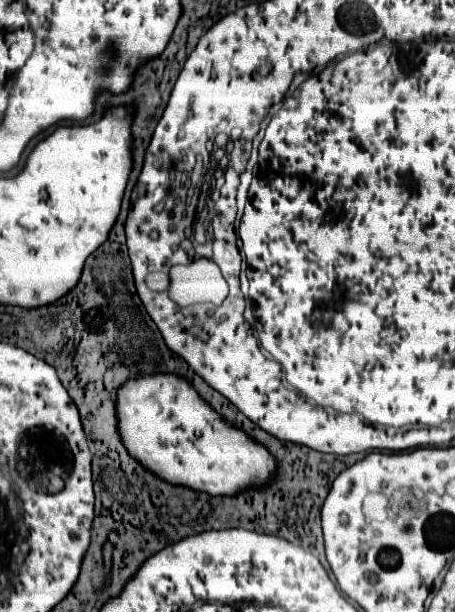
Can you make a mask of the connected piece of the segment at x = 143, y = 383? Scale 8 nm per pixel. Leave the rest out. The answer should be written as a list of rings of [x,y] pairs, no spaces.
[[[154,374],[128,380],[118,390],[118,430],[122,434],[122,442],[128,452],[138,458],[148,470],[158,474],[162,480],[170,484],[188,486],[192,490],[204,490],[212,496],[218,494],[236,494],[250,486],[266,486],[272,480],[276,460],[266,454],[264,446],[258,446],[254,440],[238,430],[222,422],[218,414],[196,394],[196,390],[182,378],[172,374]]]

